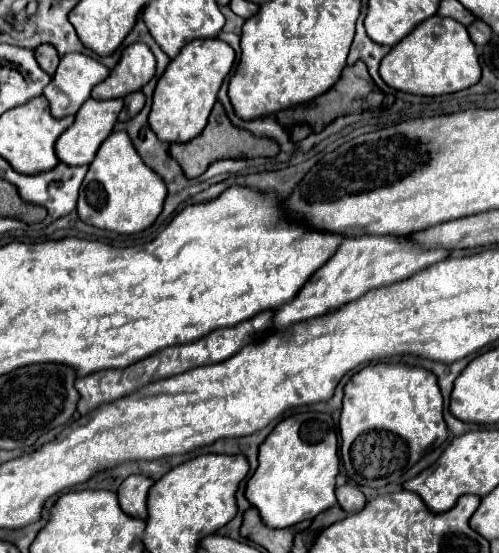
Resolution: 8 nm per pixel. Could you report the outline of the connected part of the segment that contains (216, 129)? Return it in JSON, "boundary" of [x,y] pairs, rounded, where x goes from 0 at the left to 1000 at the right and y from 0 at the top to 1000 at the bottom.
{"boundary":[[[437,199],[421,210],[409,239],[401,246],[393,246],[389,253],[381,253],[373,260],[341,260],[341,282],[361,297],[373,322],[397,322],[433,289],[449,289],[449,286],[477,289],[477,286],[517,286],[517,282],[545,286],[557,275],[561,275],[561,268],[549,253],[513,250],[493,235],[477,235],[473,228],[461,224],[461,217],[453,213],[453,206],[445,199]]]}

